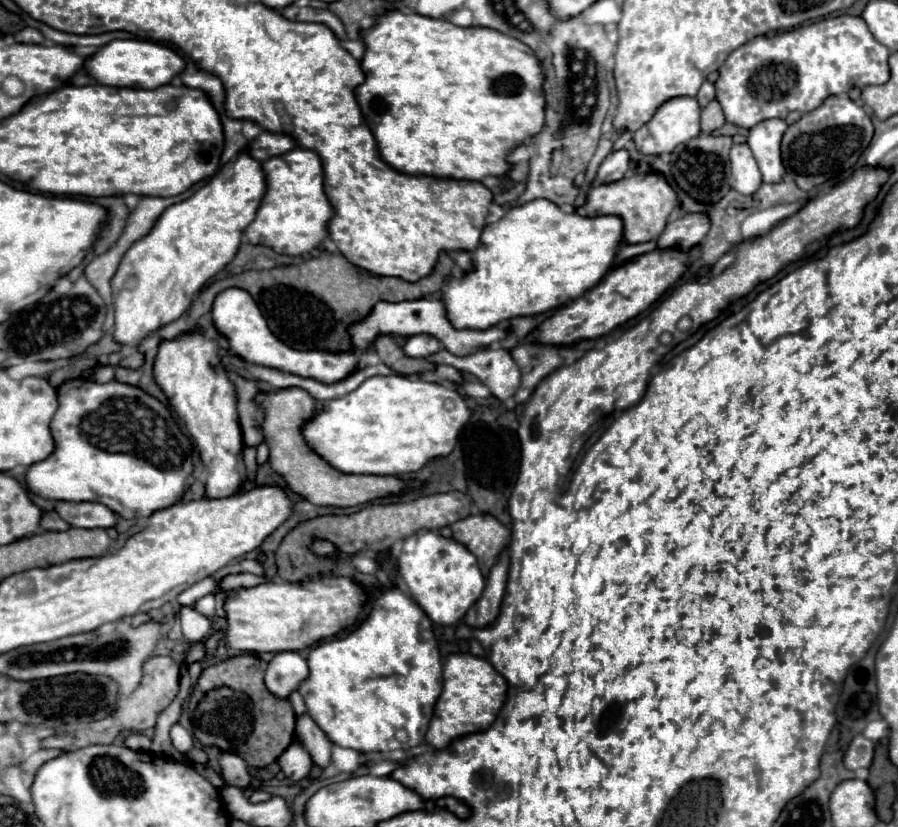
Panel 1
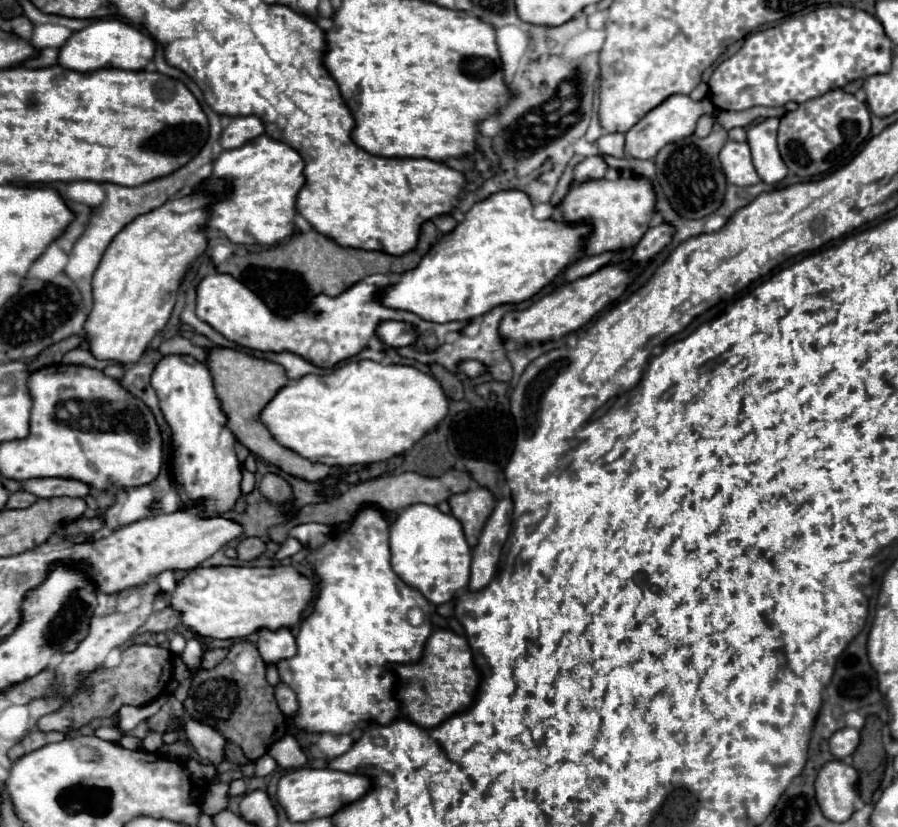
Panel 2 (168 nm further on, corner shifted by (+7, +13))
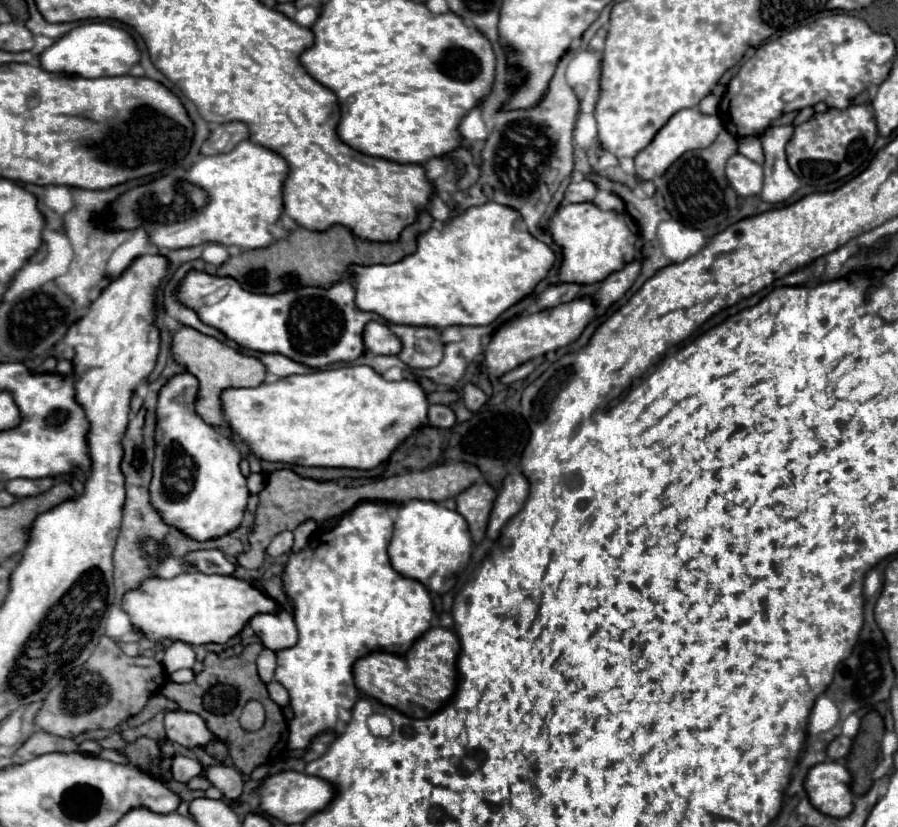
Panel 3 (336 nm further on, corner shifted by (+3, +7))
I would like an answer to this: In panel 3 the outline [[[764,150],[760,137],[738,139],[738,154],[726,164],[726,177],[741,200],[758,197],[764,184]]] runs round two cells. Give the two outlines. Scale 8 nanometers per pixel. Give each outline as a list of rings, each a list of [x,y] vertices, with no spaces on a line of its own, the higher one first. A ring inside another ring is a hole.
[[[747,137],[738,139],[738,153],[746,156],[752,162],[764,164],[764,150],[760,137]]]
[[[738,153],[726,164],[726,177],[741,200],[758,197],[764,184],[764,168]]]

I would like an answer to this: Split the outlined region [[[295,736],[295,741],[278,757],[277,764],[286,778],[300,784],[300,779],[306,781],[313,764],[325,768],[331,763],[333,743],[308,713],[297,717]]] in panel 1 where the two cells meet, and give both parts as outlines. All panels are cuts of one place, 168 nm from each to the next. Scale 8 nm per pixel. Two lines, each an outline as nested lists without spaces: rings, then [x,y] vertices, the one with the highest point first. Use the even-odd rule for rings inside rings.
[[[308,713],[297,717],[295,736],[296,739],[304,744],[305,749],[311,755],[311,759],[313,759],[313,764],[325,768],[331,763],[333,743]]]
[[[295,739],[282,755],[278,757],[277,764],[285,777],[292,782],[302,783],[300,779],[306,781],[310,770],[313,767],[313,759],[305,749],[304,744]]]

